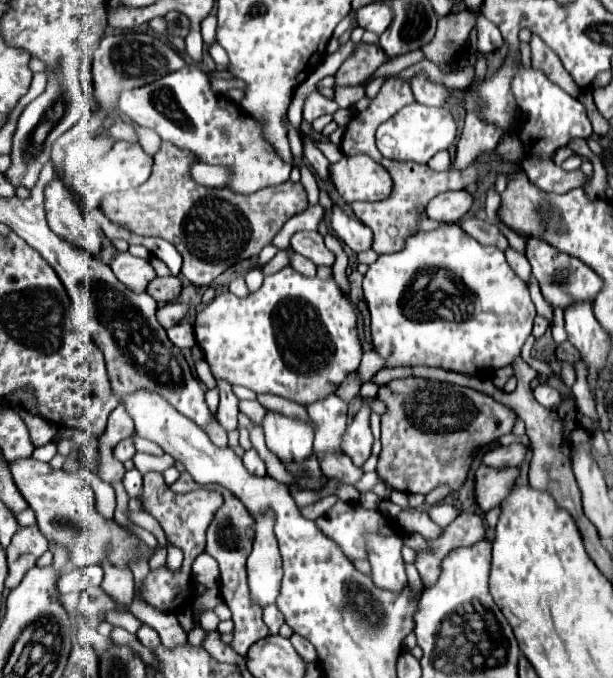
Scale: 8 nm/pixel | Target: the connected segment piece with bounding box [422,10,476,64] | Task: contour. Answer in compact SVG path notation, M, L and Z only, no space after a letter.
M464 10L464 14L448 14L448 16L440 18L436 36L432 38L430 46L424 46L422 52L434 64L446 62L450 58L450 54L454 52L454 48L456 48L456 52L464 50L464 42L468 38L470 30L476 26L474 22L476 22L476 18L472 18L472 12L468 12L468 10Z

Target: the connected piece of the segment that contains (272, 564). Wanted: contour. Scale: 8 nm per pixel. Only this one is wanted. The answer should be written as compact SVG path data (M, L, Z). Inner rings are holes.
M256 518L256 538L248 556L250 596L262 610L276 602L282 584L282 558L276 536L272 534L272 518Z

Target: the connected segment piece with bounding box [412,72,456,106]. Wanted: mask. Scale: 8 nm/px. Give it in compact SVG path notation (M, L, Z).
M420 72L416 78L412 78L412 92L416 102L420 104L432 104L432 106L442 106L444 104L444 94L454 96L456 90L450 90L440 84L432 84L426 78L426 72Z

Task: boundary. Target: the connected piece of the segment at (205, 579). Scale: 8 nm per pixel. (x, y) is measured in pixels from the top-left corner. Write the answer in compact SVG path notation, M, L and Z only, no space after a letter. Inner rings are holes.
M200 554L194 564L192 564L192 576L198 584L204 584L206 588L214 588L218 586L218 562L208 556L208 554ZM204 574L204 576L200 576Z

